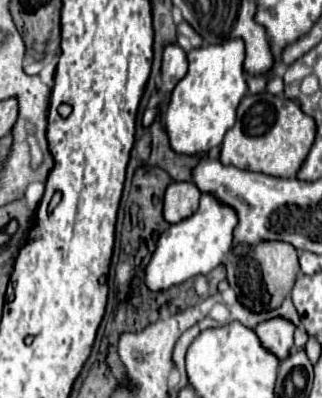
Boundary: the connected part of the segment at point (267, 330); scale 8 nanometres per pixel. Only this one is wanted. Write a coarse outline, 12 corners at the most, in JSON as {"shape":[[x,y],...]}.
{"shape":[[284,317],[258,323],[254,331],[278,359],[294,345],[296,327]]}

